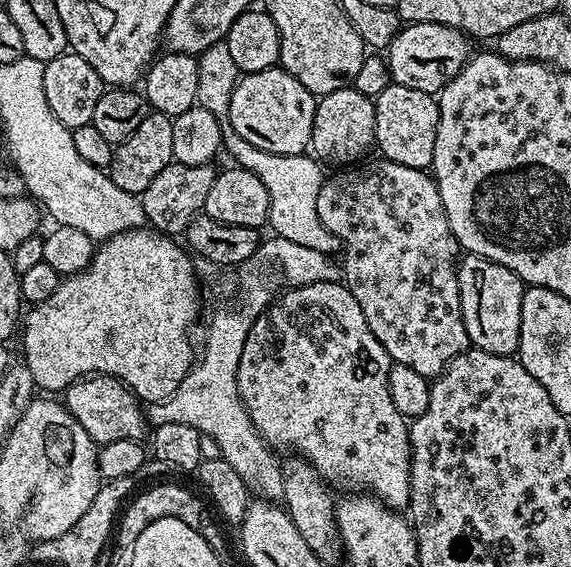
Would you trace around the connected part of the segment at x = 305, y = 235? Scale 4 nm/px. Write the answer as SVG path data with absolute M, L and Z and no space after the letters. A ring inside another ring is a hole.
M229 123L222 127L223 150L227 152L231 161L237 168L246 169L256 174L264 187L269 191L269 215L267 222L272 233L277 237L289 239L292 243L303 244L304 247L313 248L321 254L333 256L342 247L338 237L320 223L319 212L316 211L316 202L319 199L320 187L326 180L322 174L323 166L309 154L276 155L260 151L240 135Z

